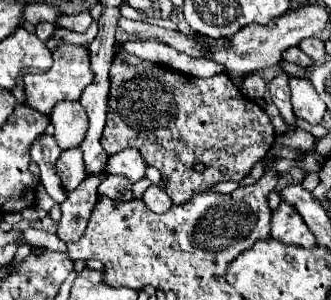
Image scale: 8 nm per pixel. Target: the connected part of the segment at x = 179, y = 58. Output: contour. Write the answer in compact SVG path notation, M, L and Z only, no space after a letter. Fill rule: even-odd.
M134 38L134 40L128 40L124 44L124 50L128 54L134 54L134 56L142 58L142 60L180 70L184 74L214 76L218 72L224 72L224 70L220 70L220 66L216 66L216 62L206 62L206 58L192 58L192 56L188 56L184 52L178 52L176 48L172 48L172 46L168 46L160 40Z

